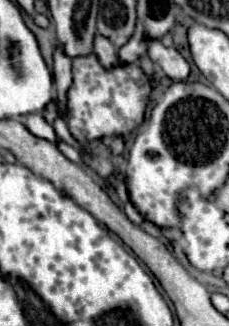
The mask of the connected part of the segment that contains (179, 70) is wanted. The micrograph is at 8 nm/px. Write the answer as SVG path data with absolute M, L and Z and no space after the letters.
M149 39L147 43L147 55L153 63L159 63L165 75L169 75L173 81L185 81L189 75L189 63L183 59L183 55L175 47L165 47L159 39Z

